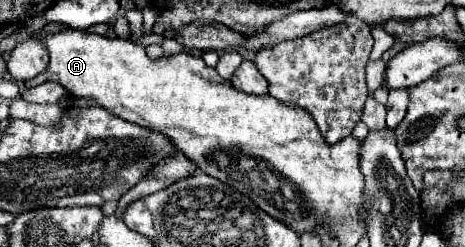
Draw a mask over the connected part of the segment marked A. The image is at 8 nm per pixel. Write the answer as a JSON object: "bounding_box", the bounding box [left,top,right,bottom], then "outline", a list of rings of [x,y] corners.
{"bounding_box":[26,28,362,226],"outline":[[[66,28],[62,32],[42,38],[50,52],[48,68],[26,82],[26,88],[40,86],[42,82],[60,82],[70,94],[78,98],[90,98],[110,114],[138,124],[142,128],[166,134],[178,150],[182,150],[198,168],[236,190],[242,190],[270,216],[280,218],[286,226],[294,226],[294,210],[360,210],[362,198],[362,172],[358,166],[360,140],[354,136],[336,142],[334,146],[322,142],[316,122],[296,104],[284,104],[270,94],[254,96],[236,90],[228,80],[220,78],[214,68],[208,68],[202,58],[190,54],[178,54],[164,60],[150,60],[145,46],[130,42],[104,38],[84,30]]]}

